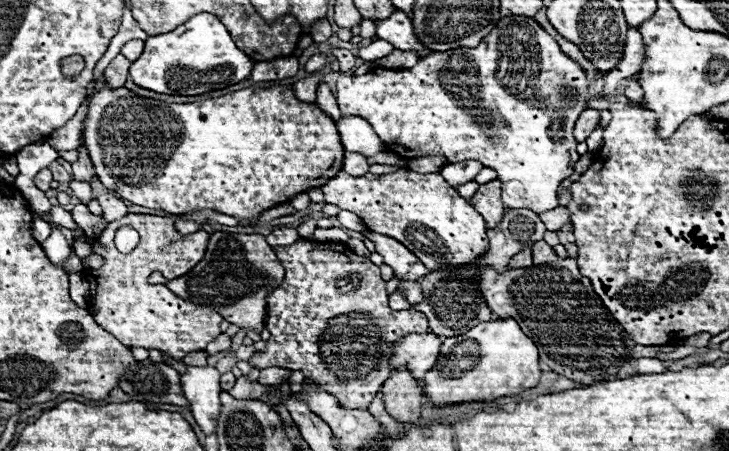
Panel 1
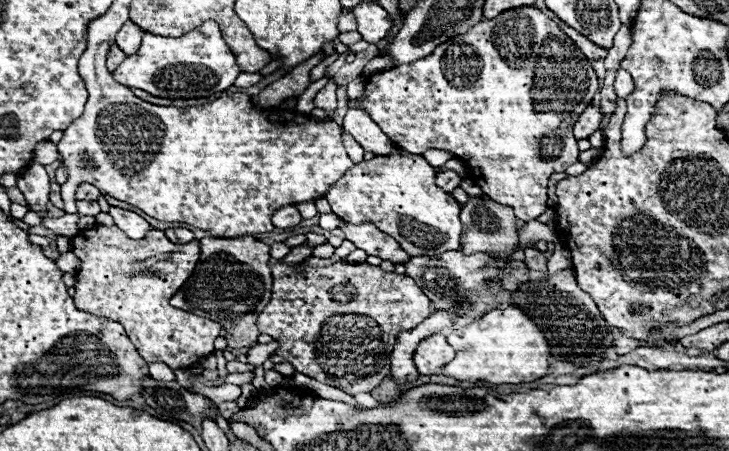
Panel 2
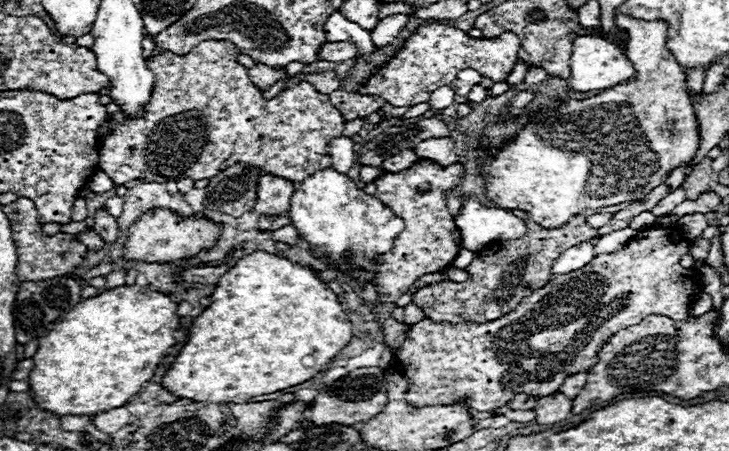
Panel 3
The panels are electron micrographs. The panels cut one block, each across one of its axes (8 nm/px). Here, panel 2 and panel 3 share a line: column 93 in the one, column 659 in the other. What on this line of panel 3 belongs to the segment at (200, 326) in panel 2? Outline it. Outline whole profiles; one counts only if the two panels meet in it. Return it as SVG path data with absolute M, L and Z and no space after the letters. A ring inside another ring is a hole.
M672 226L644 228L622 250L596 256L586 268L570 274L554 274L550 284L532 292L510 316L486 324L436 324L428 318L410 326L406 340L398 350L402 376L408 378L406 400L416 406L448 404L468 396L468 406L478 412L492 412L508 404L516 394L528 392L544 398L558 392L564 376L590 370L602 344L622 328L642 322L648 314L662 314L672 320L688 318L690 300L700 292L698 270L680 266L680 256L688 252L688 240Z

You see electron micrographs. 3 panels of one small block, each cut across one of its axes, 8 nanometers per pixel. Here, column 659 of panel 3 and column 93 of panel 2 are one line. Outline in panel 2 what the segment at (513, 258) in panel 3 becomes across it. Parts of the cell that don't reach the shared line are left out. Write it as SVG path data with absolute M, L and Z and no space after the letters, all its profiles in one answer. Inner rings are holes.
M82 184L78 190L76 190L76 200L90 200L90 202L96 202L100 196L100 190L94 188L92 184Z

